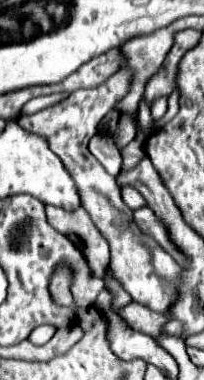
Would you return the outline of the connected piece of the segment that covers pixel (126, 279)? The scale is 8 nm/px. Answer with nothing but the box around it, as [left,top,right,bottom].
[17,73,179,313]

